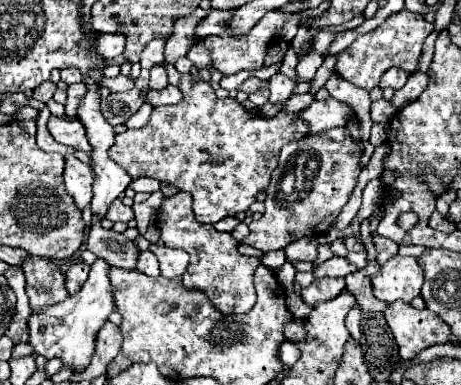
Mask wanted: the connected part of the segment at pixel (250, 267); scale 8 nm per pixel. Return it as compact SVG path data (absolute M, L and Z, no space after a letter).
M176 193L174 197L162 203L162 215L158 219L158 229L166 247L178 247L190 253L190 265L182 275L186 287L198 287L210 295L210 301L222 313L246 313L256 303L254 289L254 271L260 265L260 259L240 255L238 241L230 233L220 233L214 225L196 221L192 211L192 195Z

